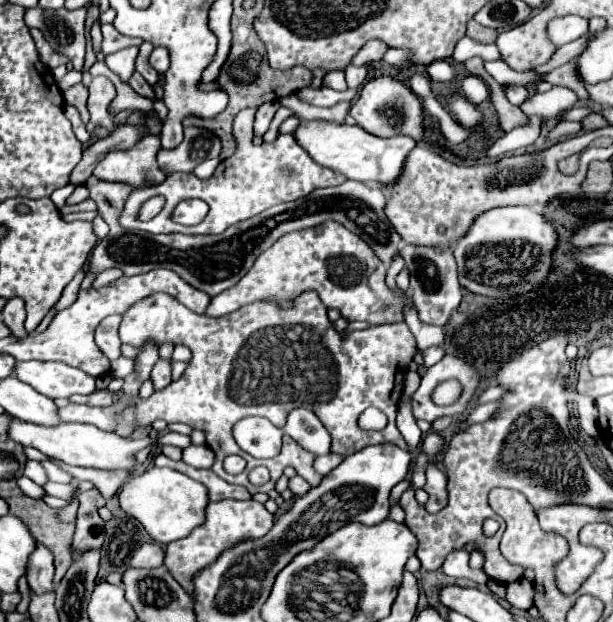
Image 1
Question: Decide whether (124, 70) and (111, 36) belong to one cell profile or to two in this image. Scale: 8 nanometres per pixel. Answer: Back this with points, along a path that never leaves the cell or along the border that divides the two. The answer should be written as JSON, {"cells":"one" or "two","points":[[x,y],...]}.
{"cells":"two","points":[[106,56],[110,55],[112,52],[120,51],[125,47],[138,45]]}

